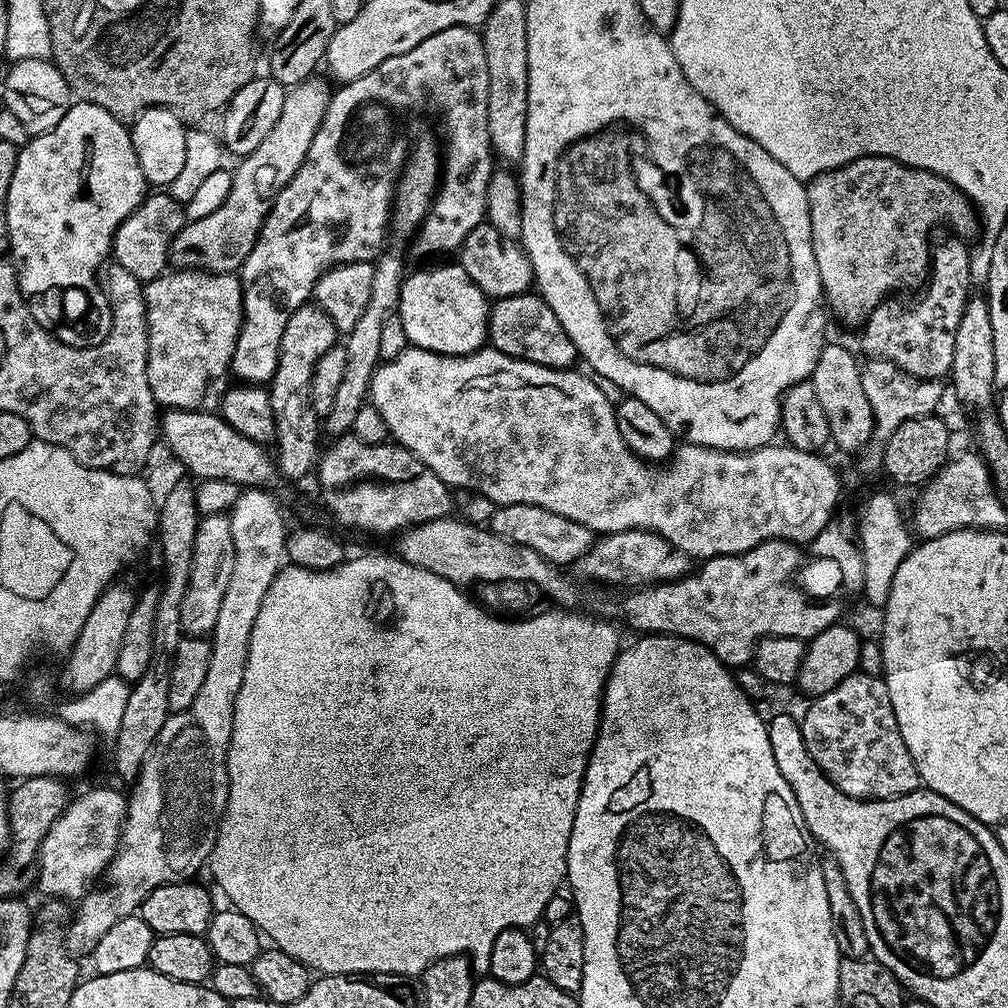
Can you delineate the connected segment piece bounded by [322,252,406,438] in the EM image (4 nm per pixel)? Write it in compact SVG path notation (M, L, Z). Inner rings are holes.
M388 252L380 261L375 261L370 282L370 302L366 302L362 318L358 318L358 322L354 322L354 326L346 333L348 344L343 345L346 370L342 373L342 382L337 392L334 393L334 402L322 420L323 431L327 435L329 432L329 437L339 438L351 433L354 418L358 418L358 410L362 410L362 406L369 399L372 375L382 363L382 326L386 326L386 318L397 315L405 275L404 260L396 252Z

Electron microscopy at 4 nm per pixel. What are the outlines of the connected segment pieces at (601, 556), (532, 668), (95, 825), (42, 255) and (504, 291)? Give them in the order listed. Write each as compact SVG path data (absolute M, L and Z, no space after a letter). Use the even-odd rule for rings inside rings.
M645 528L634 530L622 530L601 535L593 543L592 548L578 561L578 569L584 576L589 576L589 581L599 582L604 586L616 586L612 584L625 584L625 589L635 590L649 584L662 584L665 580L679 580L681 576L687 576L690 571L690 557L682 550L678 550L666 538L662 538L657 532L647 532Z
M389 554L389 556L356 556L356 557L354 557L354 558L353 558L353 560L352 560L352 557L351 557L351 558L348 558L348 559L345 559L345 561L344 561L344 563L343 563L343 564L339 564L339 566L337 566L337 567L336 567L336 568L331 568L331 569L330 569L330 570L308 570L308 569L306 569L306 568L298 568L298 567L295 567L295 566L285 566L285 567L283 567L283 568L281 568L281 570L280 570L280 573L279 573L279 574L277 574L277 576L276 576L276 577L275 577L275 578L274 578L274 582L273 582L273 583L272 583L272 585L271 585L271 586L270 586L270 590L266 590L266 594L265 594L265 595L264 595L264 605L263 605L263 606L262 606L262 610L258 610L258 618L254 618L254 626L253 626L253 627L252 627L252 629L251 629L251 630L250 630L250 646L249 646L249 647L248 647L248 657L247 657L247 658L246 658L246 674L245 674L245 675L244 675L244 677L243 677L243 678L242 678L242 690L238 690L238 698L237 698L237 699L236 699L236 701L235 701L235 702L234 702L234 718L233 718L233 719L232 719L232 737L231 737L231 738L230 738L230 746L229 746L229 747L228 747L228 805L227 805L227 806L226 806L226 810L225 810L225 811L224 811L224 816L223 816L223 818L222 818L222 819L221 819L221 820L220 820L220 829L219 829L219 830L218 830L218 831L216 831L216 845L214 845L214 847L212 847L212 855L211 855L211 857L210 857L210 869L211 869L211 868L212 868L212 876L213 876L213 878L214 878L214 879L216 879L216 884L217 884L217 886L218 886L218 887L220 887L220 888L221 888L221 890L222 890L222 891L224 891L224 892L225 892L225 894L226 894L226 895L228 895L228 900L229 900L229 902L230 902L230 903L232 903L232 904L229 904L229 905L231 905L231 907L232 907L232 908L233 908L233 909L235 909L235 911L238 911L238 912L241 912L241 913L242 913L242 914L246 914L246 918L250 918L250 919L251 919L251 920L252 920L252 921L253 921L253 922L254 922L254 923L255 923L255 924L256 924L256 927L257 927L257 928L259 928L259 929L260 929L260 931L261 931L261 933L263 933L263 935L264 935L264 936L265 936L265 937L267 937L267 939L268 939L268 936L269 936L269 938L270 938L270 939L272 939L272 940L269 940L269 941L271 941L271 943L272 943L272 944L273 944L273 945L275 945L275 947L278 947L278 948L280 948L280 949L281 949L281 950L283 950L283 952L285 952L285 953L286 953L286 954L290 954L290 958L294 958L294 959L295 959L295 960L297 960L297 961L298 961L298 962L302 962L302 963L303 963L303 964L305 964L305 966L307 966L307 967L308 967L308 968L309 968L309 970L311 970L311 971L312 971L312 972L313 972L313 973L316 973L316 974L323 974L323 975L326 975L326 976L355 976L355 975L357 975L357 974L375 974L375 975L376 975L376 976L377 976L377 977L380 977L380 978L412 978L412 977L408 977L408 976L416 976L416 978L420 978L420 977L423 977L423 974L424 974L424 972L425 972L425 970L426 970L426 969L427 969L427 968L429 968L429 966L431 966L431 965L432 965L432 964L434 964L434 963L436 963L436 962L438 962L438 961L439 961L439 960L445 960L445 958L446 958L446 957L448 957L448 956L467 956L467 957L469 957L469 958L471 958L471 961L472 961L472 967L473 967L473 969L475 969L475 971L476 971L476 972L477 972L477 973L480 973L480 974L484 974L484 973L487 973L487 970L488 970L488 959L489 959L489 958L490 958L490 950L491 950L491 949L492 949L492 947L493 947L493 946L494 946L494 938L498 938L498 934L502 934L502 930L506 930L506 929L507 929L507 928L522 928L522 929L525 929L525 930L528 930L528 929L531 929L531 927L530 927L530 926L531 926L531 924L532 924L532 923L534 923L534 922L535 922L535 920L537 920L537 921L539 921L539 920L540 920L540 919L541 919L541 917L543 917L543 914L544 914L544 911L545 911L545 910L546 910L546 902L550 902L550 898L554 898L554 897L555 897L555 896L557 896L557 895L558 895L558 893L559 893L559 892L560 892L560 891L561 891L561 888L562 888L562 885L563 885L563 884L564 884L564 883L565 883L565 880L566 880L566 877L567 877L567 874L568 874L568 847L569 847L569 846L570 846L570 834L571 834L571 833L572 833L572 827L573 827L573 826L574 826L574 814L575 814L575 813L576 813L576 807L577 807L577 806L578 806L578 798L579 798L579 797L580 797L580 788L581 788L581 787L582 787L582 786L583 786L583 784L584 784L584 771L585 771L585 770L586 770L586 766L587 766L587 765L588 765L588 755L590 755L590 754L591 754L591 752L592 752L592 747L593 747L593 746L594 746L594 742L595 742L595 741L596 741L596 732L597 732L597 730L598 730L598 729L600 729L600 706L601 706L601 703L602 703L602 701L603 701L603 698L604 698L604 684L605 684L605 683L606 683L606 681L608 681L608 675L609 675L609 674L610 674L610 670L611 670L611 669L612 669L612 667L613 667L613 666L614 666L614 662L615 662L615 661L616 661L616 655L618 655L618 654L619 654L619 652L620 652L620 651L622 651L622 643L621 643L621 644L620 644L620 636L619 636L619 634L618 634L618 633L616 633L616 628L615 628L615 626L614 626L614 625L612 625L612 622L609 622L609 621L608 621L608 620L607 620L607 619L604 619L604 618L593 618L593 617L592 617L592 616L591 616L591 615L588 615L588 614L583 614L583 615L584 615L584 616L579 616L579 615L580 615L580 614L581 614L581 613L580 613L580 612L579 612L579 611L576 611L576 610L547 610L547 611L548 611L548 612L544 612L544 613L542 613L542 614L541 614L541 616L532 616L532 617L530 617L530 618L529 618L529 620L499 620L499 618L498 618L498 617L496 617L496 616L491 616L491 614L490 614L490 613L488 613L488 612L483 612L483 610L482 610L482 609L480 609L480 608L479 608L479 606L478 606L478 605L476 605L476 604L475 604L475 602L474 602L474 601L472 601L472 600L471 600L471 598L470 598L470 597L468 597L468 596L463 596L463 594L462 594L462 593L460 593L460 592L463 592L463 591L461 591L461 589L460 589L460 588L459 588L459 587L457 587L457 585L455 585L455 584L451 584L451 583L450 583L450 582L449 582L449 581L448 581L448 580L447 580L447 579L446 579L446 578L438 578L438 574L430 574L430 570L422 570L422 569L421 569L421 568L419 568L419 567L418 567L418 566L414 566L414 565L413 565L413 564L411 564L411 563L410 563L410 562L406 562L406 561L405 561L405 560L401 560L401 559L400 559L400 557L399 557L399 556L397 556L397 555L395 555L395 554Z
M92 788L80 797L69 799L64 813L46 830L46 838L40 847L38 861L38 888L48 898L65 902L79 902L93 891L96 879L108 871L108 864L116 857L116 849L121 843L120 832L124 828L124 815L128 813L125 793L116 788Z
M83 102L73 103L68 113L62 118L62 122L58 122L58 126L54 126L49 132L33 135L29 139L28 143L20 149L18 166L14 166L14 179L10 182L10 194L8 195L8 229L10 230L8 246L10 259L16 265L16 273L20 279L22 291L24 293L39 292L40 289L56 284L84 284L84 280L88 280L88 276L98 276L109 259L112 240L116 237L118 226L139 206L145 195L146 181L142 174L142 166L138 166L138 154L132 145L131 131L116 117L110 115L106 110L102 110L102 106Z
M487 222L474 226L474 230L466 234L458 253L458 263L466 274L470 274L470 282L474 282L474 286L493 301L523 296L534 284L532 263L519 239L502 234L502 230Z

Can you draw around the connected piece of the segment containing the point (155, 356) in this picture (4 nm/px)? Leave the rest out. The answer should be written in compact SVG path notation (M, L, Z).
M168 270L156 280L144 284L144 301L148 311L148 365L146 374L150 390L161 409L199 409L204 391L211 380L229 371L236 339L244 322L244 290L239 275L231 272L203 270Z

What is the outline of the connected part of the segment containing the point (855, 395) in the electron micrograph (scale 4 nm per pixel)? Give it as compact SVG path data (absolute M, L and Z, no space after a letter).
M832 342L825 343L810 379L826 414L826 422L830 422L831 443L837 444L844 452L859 453L872 440L874 426L870 402L866 398L866 390L862 390L861 361L856 361L850 349Z

